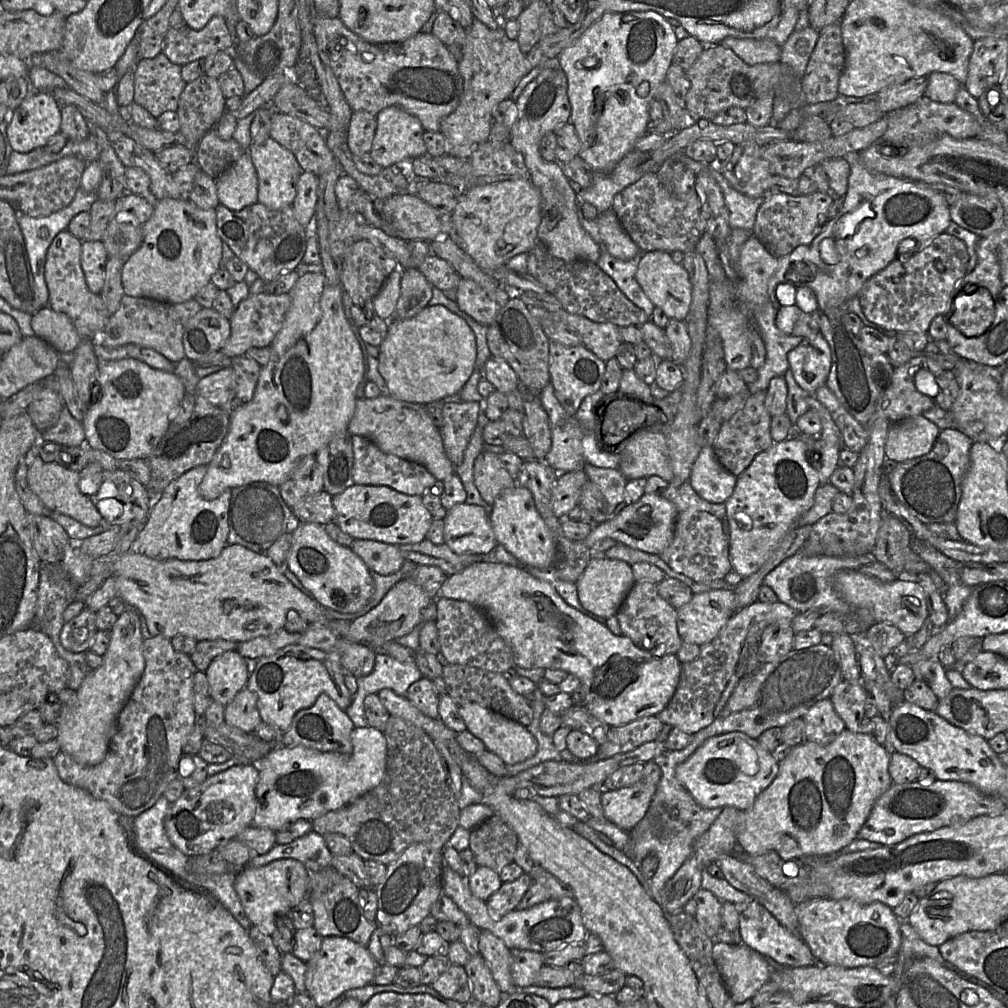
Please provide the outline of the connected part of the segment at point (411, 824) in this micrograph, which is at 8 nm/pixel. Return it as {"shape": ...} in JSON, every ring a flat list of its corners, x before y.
{"shape":[[391,716,383,734,387,742,387,766,382,782,352,803,316,818,312,825,314,832,321,836,329,833,343,835,350,842,353,852,364,861,376,861,387,866,395,862,412,844,423,843,444,850,459,826,461,809,448,784,445,762,422,729]]}

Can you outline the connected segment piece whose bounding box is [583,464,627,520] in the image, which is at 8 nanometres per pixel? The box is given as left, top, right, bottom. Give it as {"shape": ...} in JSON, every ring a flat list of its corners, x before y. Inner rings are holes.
{"shape":[[587,464,583,471,587,475,588,481,596,484,605,498,606,519,613,519,617,507,622,503,625,503,625,506,627,505,626,478,618,468,599,468]]}

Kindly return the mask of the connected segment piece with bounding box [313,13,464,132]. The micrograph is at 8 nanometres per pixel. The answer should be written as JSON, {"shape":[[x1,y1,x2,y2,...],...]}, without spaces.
{"shape":[[316,13,313,18,313,31,318,49,320,53,327,58,328,64,331,67,333,74,335,75,339,83,344,98,353,112,366,111,373,115,377,115,379,112,387,107,399,106,408,113,416,116,420,120,425,131,440,132,440,125,442,120,450,115,457,108,464,95,464,81,459,72,458,62,456,61,454,55,449,51,448,47,446,47,438,38,436,38,431,33,419,32,411,36,410,38,399,42,370,43,349,30,339,17,327,17,319,13]]}

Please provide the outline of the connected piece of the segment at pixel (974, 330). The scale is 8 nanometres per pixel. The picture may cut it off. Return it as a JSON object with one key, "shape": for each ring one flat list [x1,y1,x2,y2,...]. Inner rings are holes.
{"shape":[[981,287,962,292,953,297,952,308,948,315,950,322,967,337,978,337,990,327,995,317,994,299]]}

